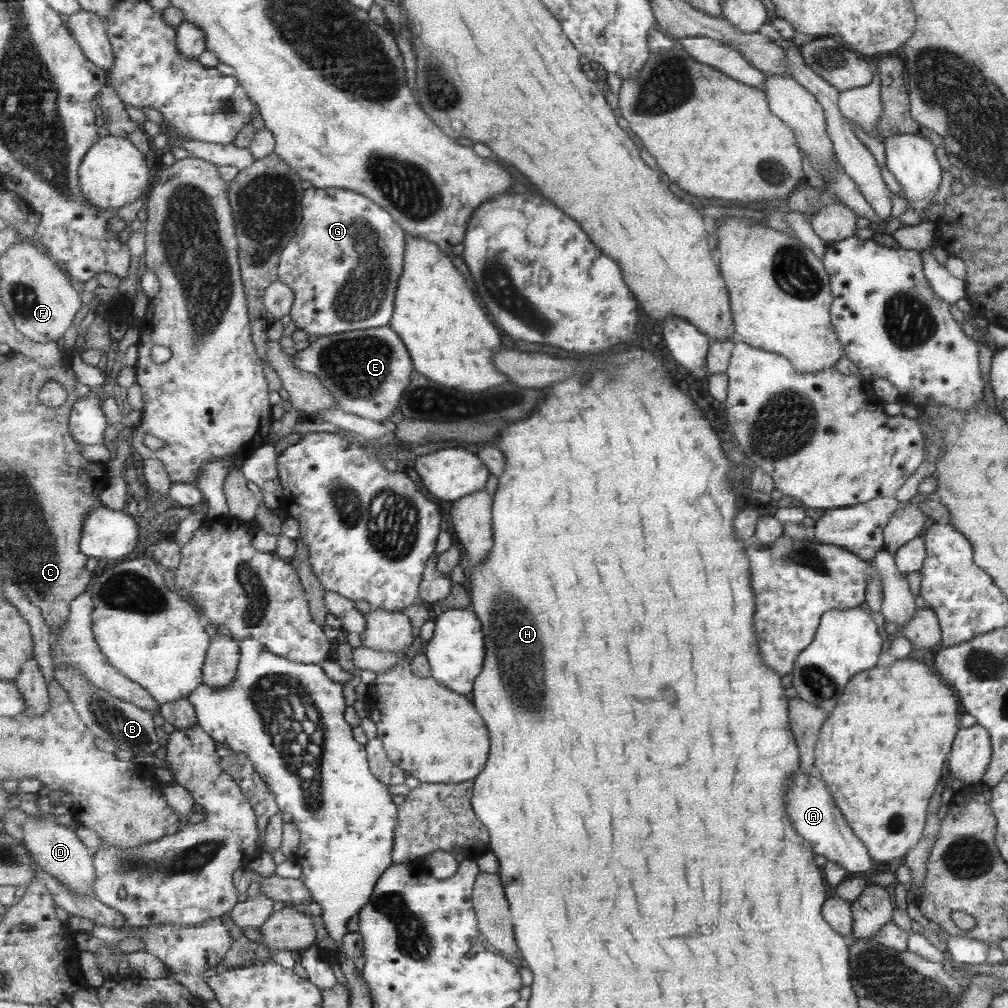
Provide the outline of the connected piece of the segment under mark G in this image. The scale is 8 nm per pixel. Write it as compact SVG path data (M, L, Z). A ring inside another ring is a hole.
M309 187L304 192L303 222L289 246L281 254L280 281L287 284L296 296L290 314L298 330L316 339L352 330L391 327L396 294L403 276L404 256L409 236L392 215L373 199L344 188L320 189Z

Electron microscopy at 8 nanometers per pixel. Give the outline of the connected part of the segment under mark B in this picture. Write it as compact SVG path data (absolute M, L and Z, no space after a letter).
M59 667L55 669L55 679L61 683L73 700L73 705L80 712L85 726L96 738L111 740L119 750L129 750L133 755L146 752L152 755L159 742L157 726L153 722L153 713L145 711L129 702L116 698L115 695L95 686L77 667Z

